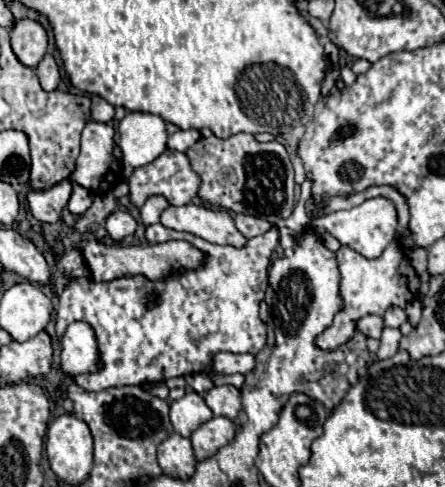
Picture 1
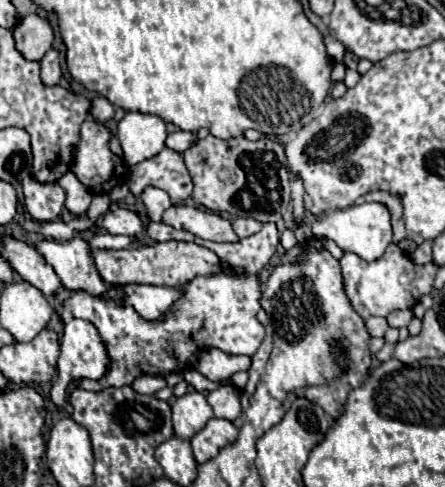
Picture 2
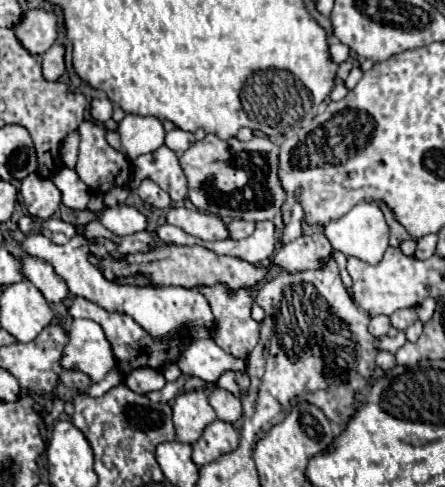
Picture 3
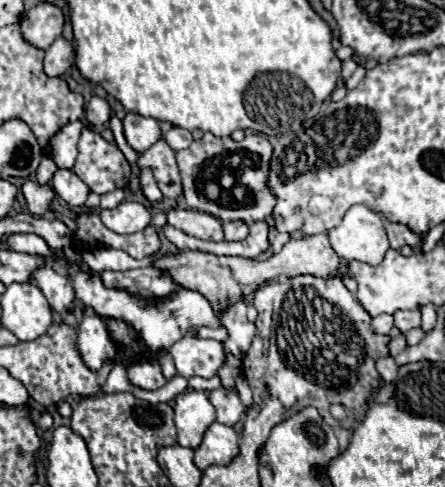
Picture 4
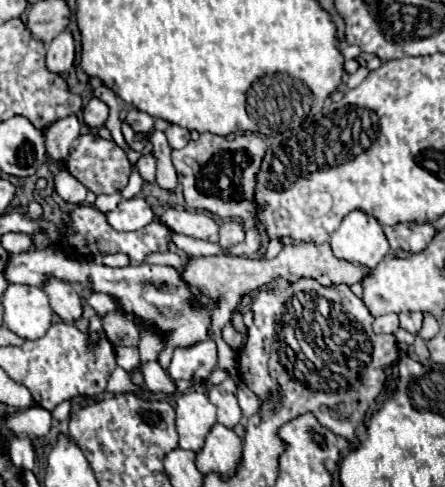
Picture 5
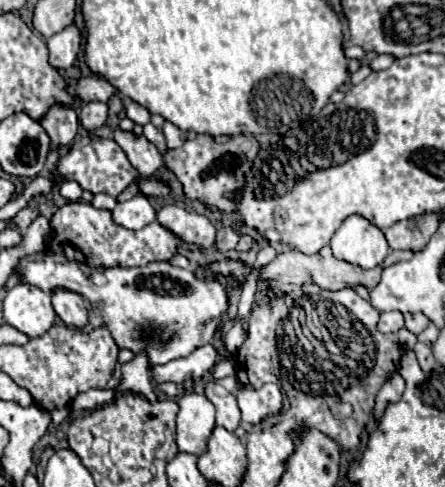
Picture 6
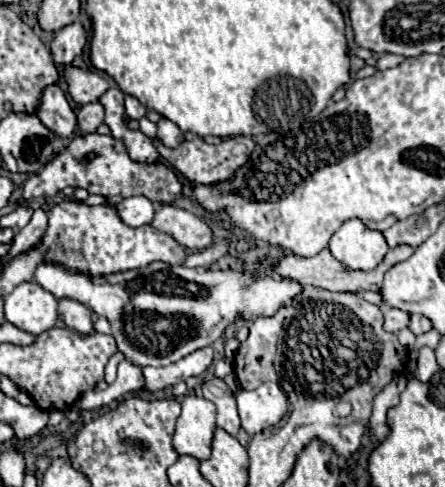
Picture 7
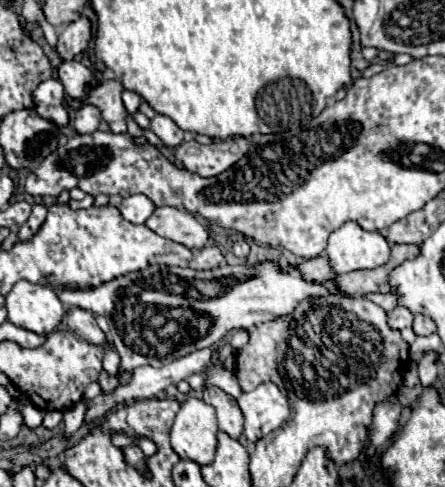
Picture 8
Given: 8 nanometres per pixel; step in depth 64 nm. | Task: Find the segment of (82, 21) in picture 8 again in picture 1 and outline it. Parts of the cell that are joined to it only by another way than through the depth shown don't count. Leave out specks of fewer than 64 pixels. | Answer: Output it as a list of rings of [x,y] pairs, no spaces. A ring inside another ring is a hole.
[[[46,54],[42,58],[42,62],[38,64],[38,78],[40,78],[40,84],[44,90],[56,90],[58,82],[60,82],[60,70],[58,70],[58,64],[56,60],[52,58],[52,54]]]

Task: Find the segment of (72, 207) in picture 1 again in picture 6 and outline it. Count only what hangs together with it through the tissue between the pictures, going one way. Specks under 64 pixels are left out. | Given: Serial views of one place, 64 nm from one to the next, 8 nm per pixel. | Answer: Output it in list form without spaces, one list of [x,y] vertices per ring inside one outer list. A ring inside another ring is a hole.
[[[64,182],[64,184],[60,186],[60,194],[62,194],[66,200],[76,202],[76,200],[80,200],[80,196],[82,196],[82,188],[80,188],[80,184],[76,184],[76,182]]]

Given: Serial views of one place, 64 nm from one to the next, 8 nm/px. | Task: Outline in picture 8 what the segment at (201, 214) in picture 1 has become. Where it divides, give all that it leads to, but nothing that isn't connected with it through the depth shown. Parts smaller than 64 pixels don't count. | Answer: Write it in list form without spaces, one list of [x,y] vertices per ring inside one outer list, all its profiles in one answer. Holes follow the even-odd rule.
[[[160,206],[146,220],[146,226],[158,236],[184,244],[190,250],[200,250],[208,242],[208,230],[186,210]]]

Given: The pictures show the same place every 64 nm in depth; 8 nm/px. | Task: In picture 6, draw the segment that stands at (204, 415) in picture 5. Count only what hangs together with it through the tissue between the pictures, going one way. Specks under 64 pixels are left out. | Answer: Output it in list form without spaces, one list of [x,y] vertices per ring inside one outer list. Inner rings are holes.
[[[184,394],[178,398],[178,418],[176,418],[176,444],[180,452],[204,454],[208,448],[208,436],[214,428],[214,408],[206,396]]]

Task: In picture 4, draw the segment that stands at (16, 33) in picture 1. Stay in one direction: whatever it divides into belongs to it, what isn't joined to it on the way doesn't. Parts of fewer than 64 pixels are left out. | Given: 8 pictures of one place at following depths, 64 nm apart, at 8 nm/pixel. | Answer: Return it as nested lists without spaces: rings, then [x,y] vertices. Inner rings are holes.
[[[44,2],[44,4],[30,8],[22,16],[20,24],[22,24],[24,38],[36,48],[46,50],[62,34],[64,12],[58,6]]]

